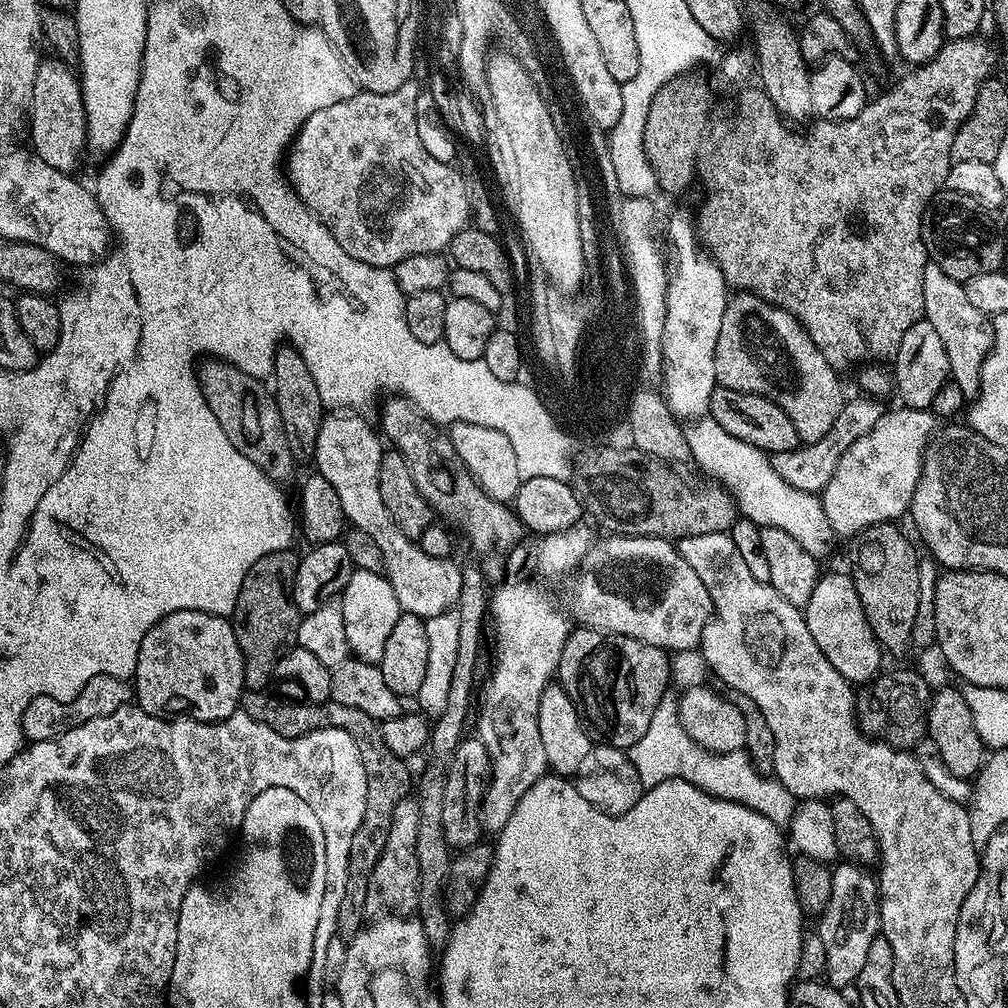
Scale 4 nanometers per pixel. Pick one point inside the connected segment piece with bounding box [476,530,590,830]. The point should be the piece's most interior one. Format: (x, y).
(529, 634)

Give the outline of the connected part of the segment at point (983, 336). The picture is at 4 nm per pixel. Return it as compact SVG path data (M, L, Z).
M928 263L922 282L922 298L924 299L924 319L934 326L938 338L942 338L942 346L946 346L948 371L951 383L962 390L966 398L975 398L980 392L980 375L984 360L994 342L994 329L989 316L977 310L970 298L966 298L966 290L961 281L942 274L937 264Z

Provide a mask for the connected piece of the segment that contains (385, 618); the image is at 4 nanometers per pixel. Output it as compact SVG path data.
M355 569L338 602L342 606L342 619L346 622L349 653L367 664L379 665L382 650L386 650L386 638L390 638L390 630L394 630L394 622L398 622L402 611L387 576L380 572Z

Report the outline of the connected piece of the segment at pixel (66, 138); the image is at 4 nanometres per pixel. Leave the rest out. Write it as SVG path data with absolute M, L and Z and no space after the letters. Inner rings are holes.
M59 58L41 59L34 74L34 94L32 110L28 113L27 123L32 124L31 151L42 162L54 166L54 170L71 173L72 167L80 160L80 151L86 148L86 118L84 117L84 99L80 93L80 78L73 65Z

